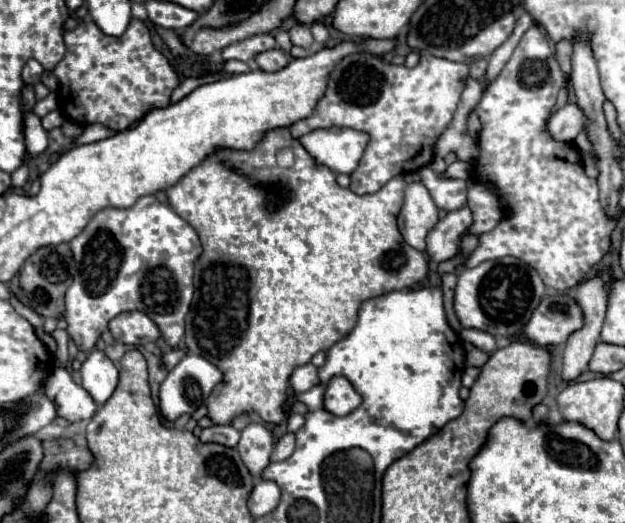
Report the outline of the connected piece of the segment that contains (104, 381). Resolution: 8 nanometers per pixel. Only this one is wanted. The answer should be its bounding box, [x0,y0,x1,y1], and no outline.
[81,349,119,405]

